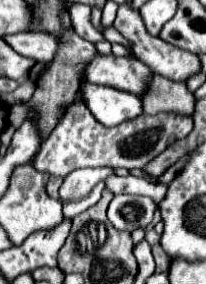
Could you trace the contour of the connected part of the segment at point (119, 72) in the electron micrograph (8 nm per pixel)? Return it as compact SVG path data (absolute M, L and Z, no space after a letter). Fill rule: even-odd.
M96 55L86 67L86 77L90 83L114 87L134 93L136 97L144 97L146 91L150 91L154 73L136 57Z

